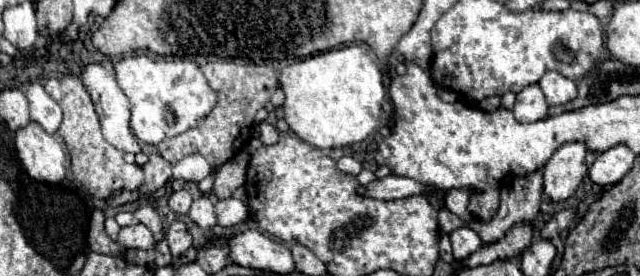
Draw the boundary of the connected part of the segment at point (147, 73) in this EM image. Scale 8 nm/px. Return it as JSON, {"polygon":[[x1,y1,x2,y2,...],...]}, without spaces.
{"polygon":[[147,54,125,56,113,64,117,84,131,104,131,130,141,144,159,144,179,136,201,120,217,104,217,92,207,84,197,62,181,58,153,58]]}

